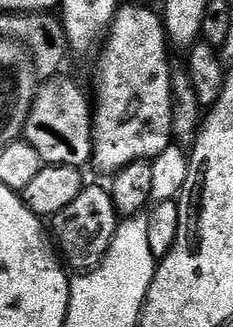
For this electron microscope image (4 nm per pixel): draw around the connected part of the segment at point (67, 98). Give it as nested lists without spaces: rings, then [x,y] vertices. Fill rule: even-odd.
[[[56,76],[48,78],[36,89],[35,99],[27,117],[27,123],[21,135],[22,141],[33,146],[37,156],[48,166],[77,166],[86,167],[86,162],[92,161],[91,156],[91,128],[93,125],[93,106],[89,101],[89,94],[82,90],[71,78]]]

